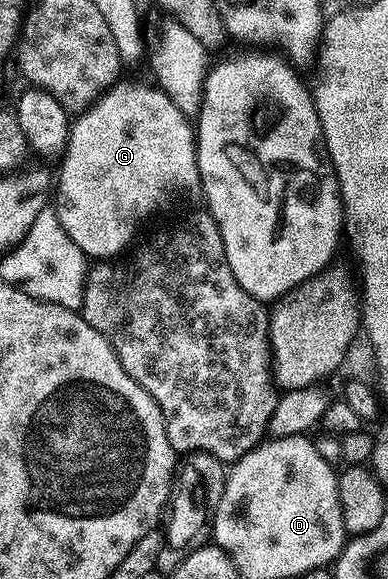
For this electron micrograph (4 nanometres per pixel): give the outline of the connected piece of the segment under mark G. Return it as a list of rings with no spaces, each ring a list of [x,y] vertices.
[[[120,80],[111,86],[103,96],[94,101],[93,104],[78,114],[71,122],[71,134],[67,140],[67,152],[61,158],[63,166],[59,169],[59,190],[53,193],[53,208],[55,214],[59,216],[61,227],[65,227],[65,231],[69,235],[69,239],[73,239],[73,243],[77,243],[77,247],[84,255],[91,259],[113,259],[117,257],[117,253],[121,252],[127,244],[135,237],[135,232],[139,229],[139,224],[166,199],[167,193],[171,193],[174,189],[187,189],[190,185],[198,186],[199,180],[199,164],[195,158],[195,147],[197,137],[191,127],[187,123],[188,116],[169,99],[169,95],[165,95],[162,89],[154,84],[142,85],[139,81]]]

